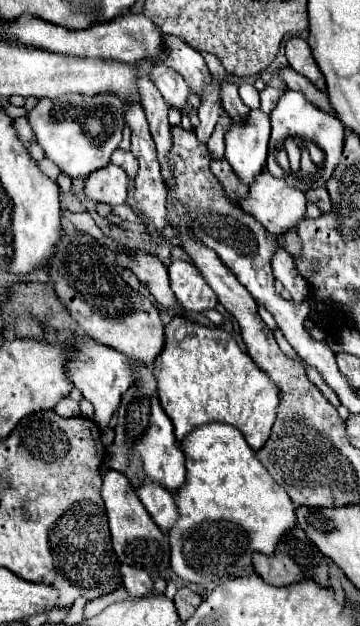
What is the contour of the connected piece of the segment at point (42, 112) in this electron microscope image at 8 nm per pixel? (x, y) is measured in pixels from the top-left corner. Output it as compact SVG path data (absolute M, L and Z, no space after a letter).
M66 94L58 100L38 100L28 114L28 122L46 158L50 158L72 180L88 178L90 172L108 166L112 152L120 146L124 104L110 94L98 94L94 98Z

